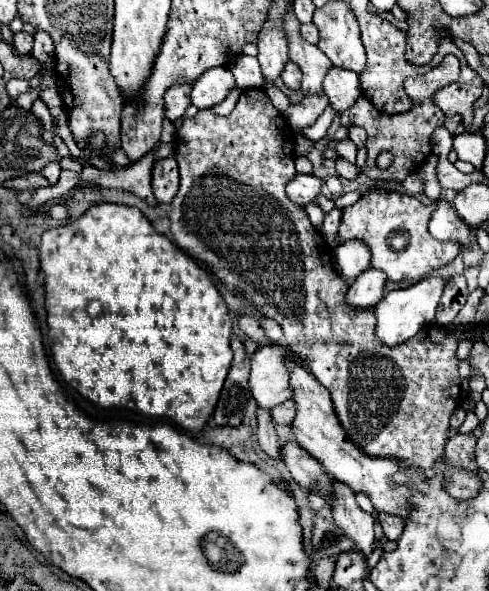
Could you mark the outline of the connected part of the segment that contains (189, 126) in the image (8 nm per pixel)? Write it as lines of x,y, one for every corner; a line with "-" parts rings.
248,88
240,94
240,100
234,108
234,112
230,116
216,116
212,112
212,108
200,110
194,118
186,120
178,132
176,132
176,154
174,158
178,160
180,166
180,190
176,194
176,198
172,200
170,208
170,230
174,236
174,242
188,252
190,256
194,256
196,260
208,264
218,278
236,292
244,292
244,296
248,296
252,300
252,304
264,312
268,318
274,318
282,330
284,330
284,338
288,348
302,360
304,368
322,384
330,390
332,402
334,402
334,410
338,414
340,426
344,428
344,432
348,434
348,438
358,444
358,448
370,456
370,458
392,458
396,460
398,466
418,466
418,468
430,468
436,460
442,458
444,452
444,444
448,440
446,432
450,428
450,414
454,412
454,408
458,406
458,384
460,384
460,376
458,376
458,358
456,358
456,346
458,346
458,332
450,332
438,326
426,326
422,328
414,338
402,342
402,346
394,346
394,348
386,348
382,346
376,338
374,338
374,312
370,310
354,310
352,306
346,306
344,296
348,290
348,282
334,270
332,264
332,248
328,246
328,242
322,238
322,234
318,230
312,228
308,214
300,208
294,206
294,202
290,202
290,198
286,196
286,186
296,178
296,168
294,168
294,134
292,130
284,124
282,114
274,108
274,104
270,102
270,98
264,94
264,90
260,88

